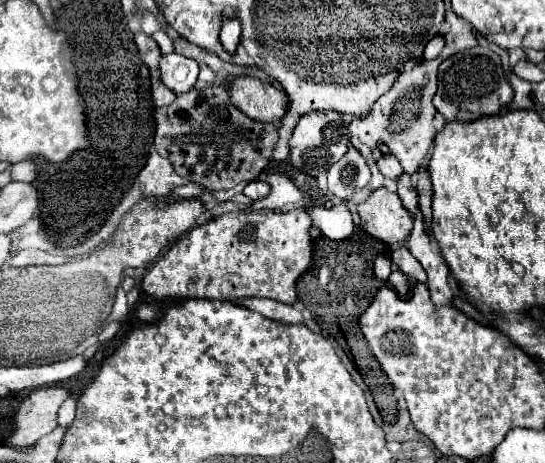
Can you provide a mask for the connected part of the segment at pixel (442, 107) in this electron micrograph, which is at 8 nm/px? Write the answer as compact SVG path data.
M486 47L460 51L444 59L438 67L438 91L434 95L434 107L444 115L446 121L450 119L472 121L482 115L496 115L500 113L502 107L506 107L512 101L512 97L514 91L504 75L500 57Z

